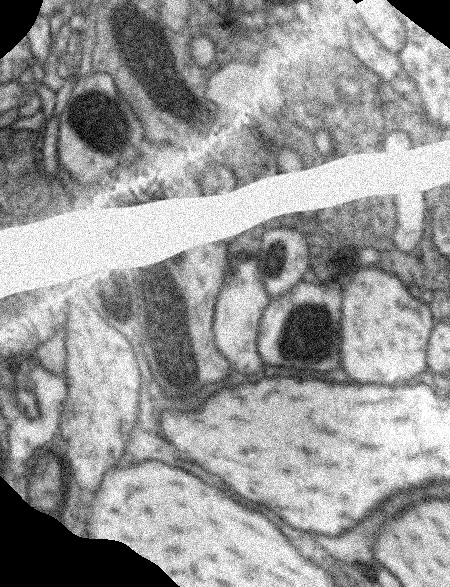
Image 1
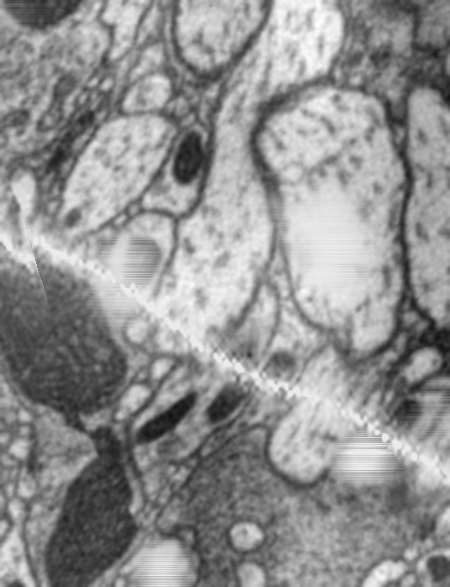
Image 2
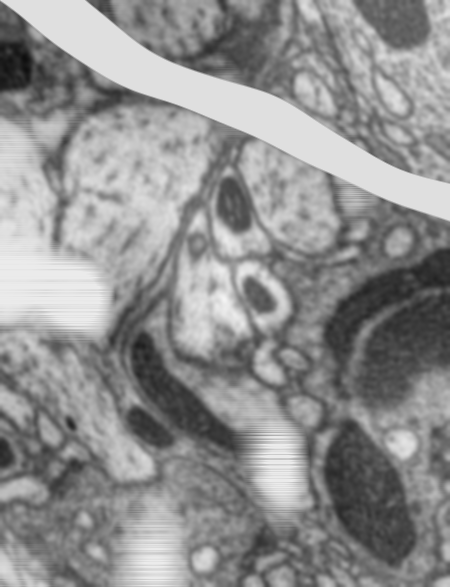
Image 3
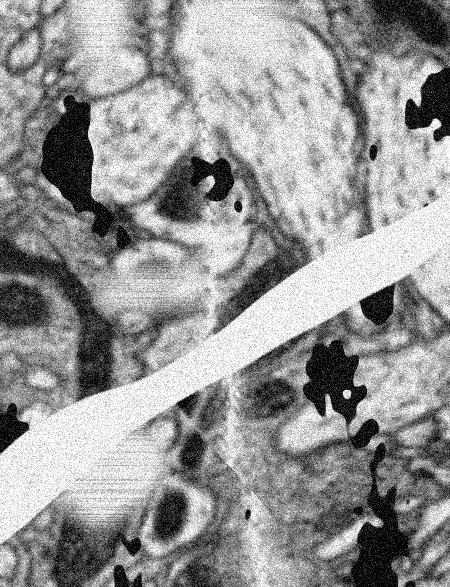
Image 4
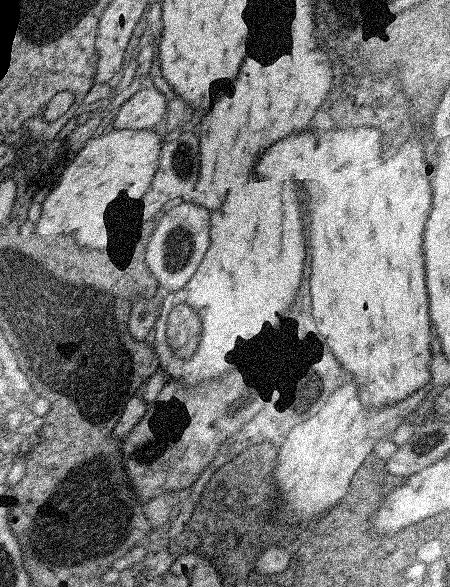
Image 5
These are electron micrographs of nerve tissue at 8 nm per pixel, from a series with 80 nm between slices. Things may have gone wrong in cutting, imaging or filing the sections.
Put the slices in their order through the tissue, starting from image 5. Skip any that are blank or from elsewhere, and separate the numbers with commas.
5, 2, 3, 4, 1

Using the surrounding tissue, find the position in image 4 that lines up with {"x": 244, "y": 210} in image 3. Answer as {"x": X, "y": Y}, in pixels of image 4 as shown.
{"x": 179, "y": 184}

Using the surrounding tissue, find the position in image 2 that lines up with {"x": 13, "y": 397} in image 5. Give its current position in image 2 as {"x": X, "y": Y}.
{"x": 4, "y": 408}

